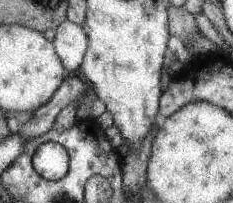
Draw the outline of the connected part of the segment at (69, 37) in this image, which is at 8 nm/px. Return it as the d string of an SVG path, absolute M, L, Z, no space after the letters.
M67 19L62 21L55 30L53 44L57 57L61 60L65 71L77 73L87 49L87 36L84 29Z

